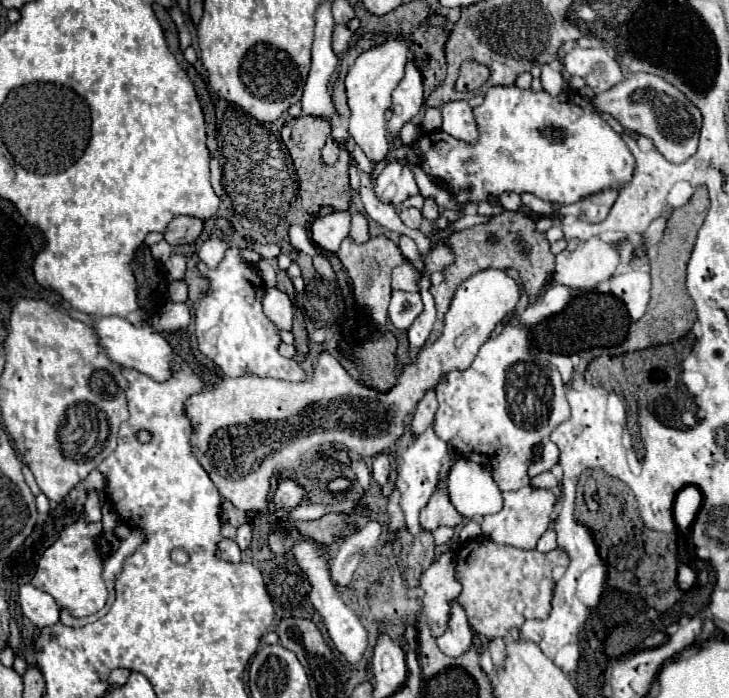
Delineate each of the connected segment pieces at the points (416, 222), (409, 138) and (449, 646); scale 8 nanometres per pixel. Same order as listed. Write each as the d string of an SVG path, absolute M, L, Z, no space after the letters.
M403 208L403 210L401 210L401 220L403 220L403 224L409 226L409 228L419 228L423 216L421 216L421 212L419 212L417 208Z
M407 122L407 124L401 128L401 132L399 132L399 138L401 138L405 144L413 144L419 136L421 136L421 128L415 126L415 124L411 124L411 122Z
M453 602L449 628L441 638L437 638L437 646L447 656L461 656L473 646L473 630L471 630L471 626L467 622L465 610L457 602Z

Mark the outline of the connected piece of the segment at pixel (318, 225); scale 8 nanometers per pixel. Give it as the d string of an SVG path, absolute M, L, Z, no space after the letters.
M331 212L327 216L315 218L309 226L313 242L319 248L323 248L325 252L335 254L339 250L341 242L349 234L349 220L351 220L349 212Z

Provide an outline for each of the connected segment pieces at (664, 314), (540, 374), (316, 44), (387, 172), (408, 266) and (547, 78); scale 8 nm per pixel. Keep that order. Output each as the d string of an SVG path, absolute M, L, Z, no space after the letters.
M697 188L695 194L691 196L691 200L677 208L671 218L667 220L667 228L665 234L657 246L657 256L651 262L651 300L649 300L649 308L645 312L645 316L637 322L633 322L629 326L627 338L619 344L613 346L613 354L623 354L623 352L633 352L633 350L643 350L649 346L659 346L659 344L671 344L675 340L679 340L681 336L685 336L695 322L695 304L691 300L691 296L687 294L687 286L685 286L685 268L689 262L689 256L693 252L695 240L697 240L697 232L703 226L703 220L707 216L709 210L709 198L707 198L707 190L705 188Z
M547 286L533 304L517 314L517 322L505 326L501 334L489 338L479 348L479 354L467 370L447 372L445 380L435 388L439 408L433 430L463 458L483 464L493 474L501 492L529 486L531 478L527 476L527 468L533 458L533 448L571 416L565 396L567 386L557 366L537 364L533 360L527 328L561 312L570 299L571 290L567 286Z
M321 4L317 8L315 22L317 22L317 26L315 26L315 40L313 40L313 62L311 62L311 72L309 72L309 78L307 78L307 84L305 84L305 92L303 92L303 98L301 98L303 114L307 114L307 116L325 116L325 120L329 120L329 124L331 124L331 138L333 138L333 142L343 146L349 152L349 156L355 160L355 164L363 164L365 154L363 154L363 150L359 146L351 144L349 134L347 134L345 126L341 124L341 118L337 116L333 100L331 100L331 94L329 94L329 80L331 80L331 74L335 72L337 62L339 62L335 52L331 50L331 34L333 34L335 22L333 22L329 4Z
M387 164L385 170L375 180L375 194L381 202L399 206L407 198L419 194L415 178L407 166L401 164Z
M405 262L397 268L393 268L393 284L391 286L395 290L419 292L419 280L421 280L421 270L411 262Z
M549 64L541 66L541 82L543 82L543 90L549 92L551 96L563 92L563 76L559 70L553 70Z

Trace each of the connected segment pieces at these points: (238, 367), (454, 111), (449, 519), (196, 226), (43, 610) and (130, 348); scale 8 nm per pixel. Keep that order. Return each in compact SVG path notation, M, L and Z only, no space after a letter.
M229 248L225 258L215 270L209 270L203 262L199 262L199 272L209 280L209 294L197 304L197 342L199 350L213 360L225 376L253 372L257 376L269 376L279 380L301 382L307 378L305 370L293 358L283 358L277 352L279 336L275 324L263 314L261 298L265 294L265 286L261 276L257 274L253 264L247 264L239 258L239 248Z
M465 100L447 102L443 108L443 130L459 140L475 142L477 140L477 126L473 120L473 108Z
M443 484L439 490L435 490L429 504L421 510L421 526L425 530L435 530L437 526L459 526L461 522L463 518L449 502L449 496Z
M177 216L169 222L165 230L165 240L171 246L183 246L183 244L193 244L201 232L203 232L205 220L195 218L195 216Z
M25 584L19 590L19 602L21 602L23 614L37 628L53 626L53 624L59 622L59 608L57 608L55 600L49 594L45 594L45 592L41 592L41 590Z
M107 316L107 318L97 320L95 330L99 334L101 346L105 348L107 356L113 362L117 362L125 368L133 368L157 382L169 380L169 376L173 376L173 356L175 356L173 348L159 332L153 332L151 326L133 326L131 322L119 318L119 316Z

